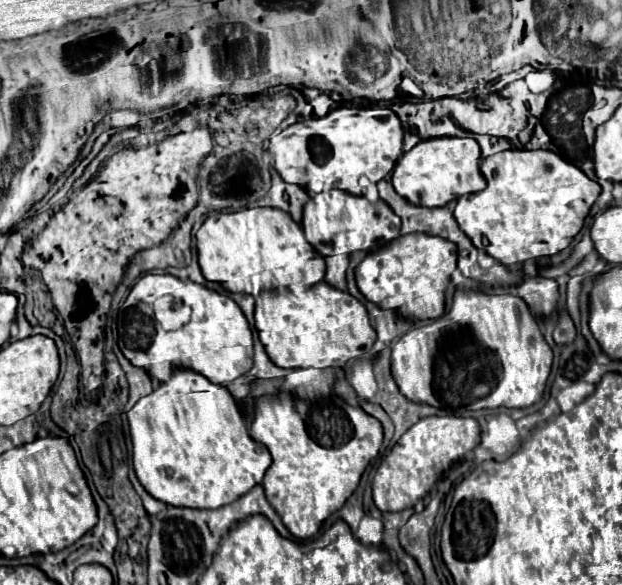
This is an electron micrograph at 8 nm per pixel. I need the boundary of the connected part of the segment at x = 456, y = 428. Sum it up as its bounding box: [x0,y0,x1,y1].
[373,417,479,511]

